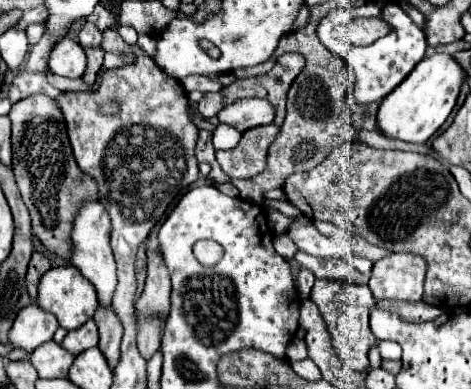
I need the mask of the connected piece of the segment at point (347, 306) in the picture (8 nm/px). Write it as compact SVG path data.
M315 281L315 287L309 299L319 307L319 313L331 335L331 343L333 343L337 357L345 365L349 365L353 371L367 373L371 369L367 351L377 341L369 329L369 313L375 305L371 289L367 285L347 285L339 281Z

